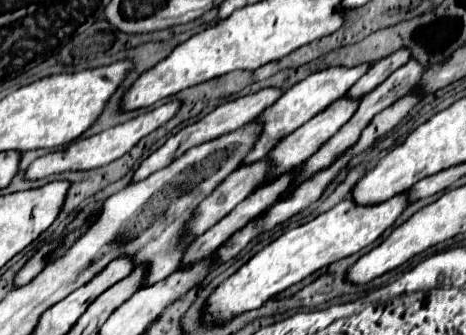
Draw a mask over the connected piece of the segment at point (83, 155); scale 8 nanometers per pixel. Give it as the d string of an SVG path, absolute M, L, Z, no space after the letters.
M171 100L163 106L157 106L153 110L147 110L119 126L113 126L105 132L99 132L95 136L89 136L89 138L79 138L75 140L75 144L71 142L67 148L63 150L55 150L55 152L49 152L41 158L37 158L29 168L27 168L27 178L31 180L37 180L37 178L47 178L51 174L59 174L59 172L65 172L65 170L91 170L91 168L99 168L99 166L105 166L117 158L121 158L123 154L127 154L141 138L145 138L147 134L151 134L153 130L157 130L159 126L163 126L165 122L169 122L181 108L181 100Z

